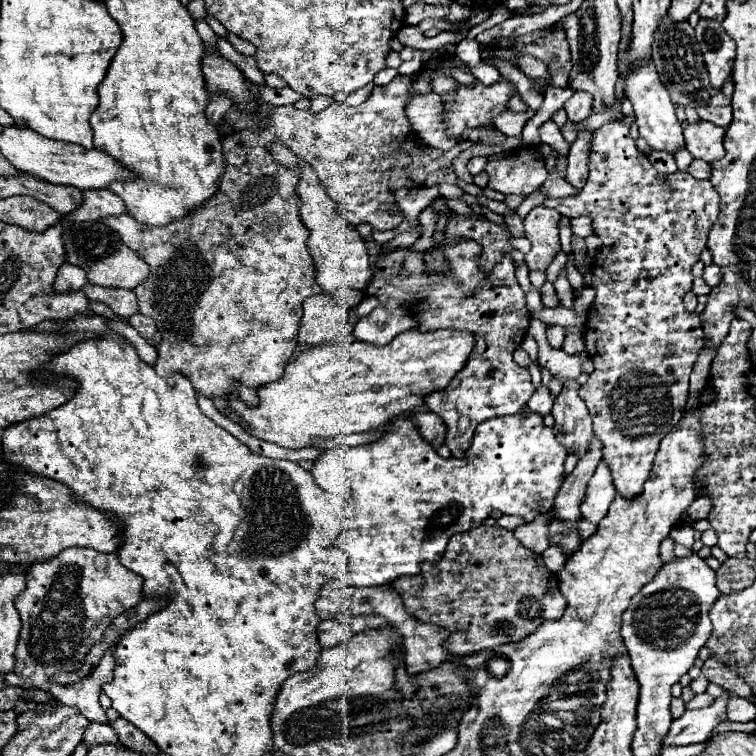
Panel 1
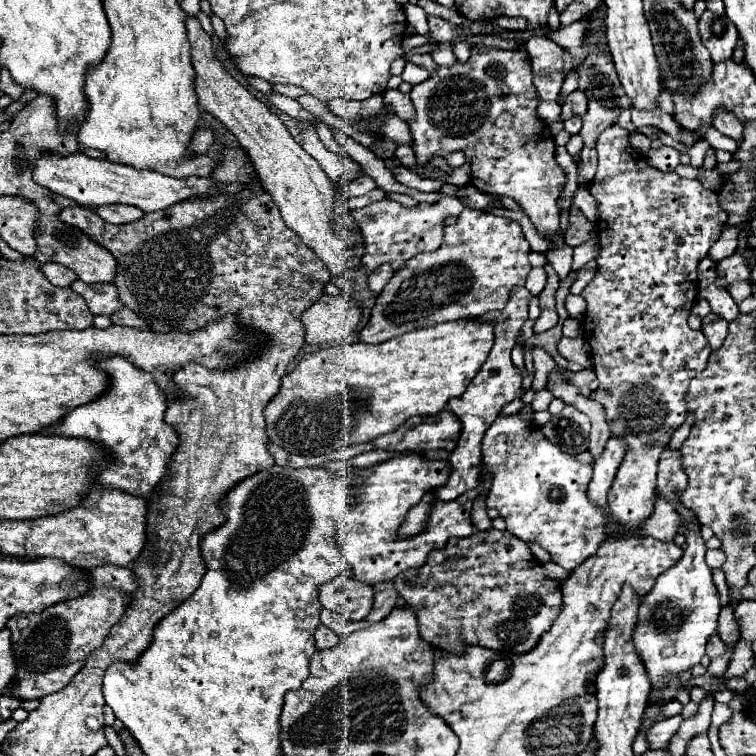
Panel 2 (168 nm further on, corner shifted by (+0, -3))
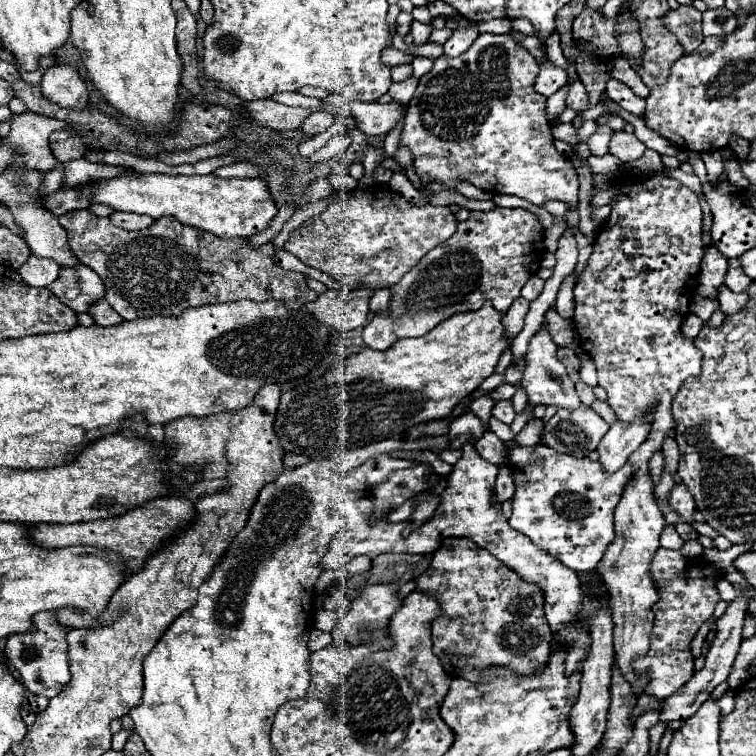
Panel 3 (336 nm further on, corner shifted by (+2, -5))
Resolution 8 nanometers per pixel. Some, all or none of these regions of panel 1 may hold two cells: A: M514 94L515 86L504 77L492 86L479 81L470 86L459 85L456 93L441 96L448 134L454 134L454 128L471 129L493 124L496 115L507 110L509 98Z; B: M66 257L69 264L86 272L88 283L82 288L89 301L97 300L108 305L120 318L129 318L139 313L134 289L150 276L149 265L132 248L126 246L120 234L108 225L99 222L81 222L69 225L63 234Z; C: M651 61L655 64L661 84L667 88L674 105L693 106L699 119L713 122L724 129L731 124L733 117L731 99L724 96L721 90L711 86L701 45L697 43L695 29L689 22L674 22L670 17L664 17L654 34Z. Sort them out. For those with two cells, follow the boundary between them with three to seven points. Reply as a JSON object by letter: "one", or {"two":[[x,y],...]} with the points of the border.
{"A":"one","B":{"two":[[88,283],[106,287],[121,287],[132,291]]},"C":"one"}

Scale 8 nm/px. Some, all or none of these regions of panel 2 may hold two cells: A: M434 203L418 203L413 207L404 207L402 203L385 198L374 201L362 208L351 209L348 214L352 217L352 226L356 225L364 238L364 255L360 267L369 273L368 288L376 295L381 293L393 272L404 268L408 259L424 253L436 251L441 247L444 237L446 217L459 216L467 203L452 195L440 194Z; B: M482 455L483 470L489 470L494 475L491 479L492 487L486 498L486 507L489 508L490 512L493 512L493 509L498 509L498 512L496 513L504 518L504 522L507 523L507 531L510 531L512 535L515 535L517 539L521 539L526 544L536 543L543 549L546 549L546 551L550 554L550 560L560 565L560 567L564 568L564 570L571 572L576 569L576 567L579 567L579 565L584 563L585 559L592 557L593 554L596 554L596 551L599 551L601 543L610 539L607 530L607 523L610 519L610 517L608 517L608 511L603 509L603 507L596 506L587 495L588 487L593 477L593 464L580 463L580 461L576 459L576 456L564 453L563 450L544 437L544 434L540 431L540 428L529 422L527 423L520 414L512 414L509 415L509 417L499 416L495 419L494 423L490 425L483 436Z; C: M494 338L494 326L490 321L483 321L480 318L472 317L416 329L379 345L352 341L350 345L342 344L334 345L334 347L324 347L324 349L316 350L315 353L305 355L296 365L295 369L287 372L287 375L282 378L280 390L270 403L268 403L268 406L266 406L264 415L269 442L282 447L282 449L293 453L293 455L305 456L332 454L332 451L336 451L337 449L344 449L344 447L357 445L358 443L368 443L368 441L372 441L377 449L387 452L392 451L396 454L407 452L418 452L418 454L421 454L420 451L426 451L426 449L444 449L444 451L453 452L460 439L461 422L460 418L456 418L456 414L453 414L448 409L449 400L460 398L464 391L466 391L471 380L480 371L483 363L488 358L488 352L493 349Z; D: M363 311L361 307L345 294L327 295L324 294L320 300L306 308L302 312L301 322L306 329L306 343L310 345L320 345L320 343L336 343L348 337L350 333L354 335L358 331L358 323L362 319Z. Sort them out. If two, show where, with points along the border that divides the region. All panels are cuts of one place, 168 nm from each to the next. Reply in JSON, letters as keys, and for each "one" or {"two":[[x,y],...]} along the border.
{"A":{"two":[[393,271],[386,263],[383,263],[369,273]]},"B":"one","C":{"two":[[447,409],[441,409],[435,414],[412,416],[395,430],[385,432],[373,442]]},"D":"one"}

